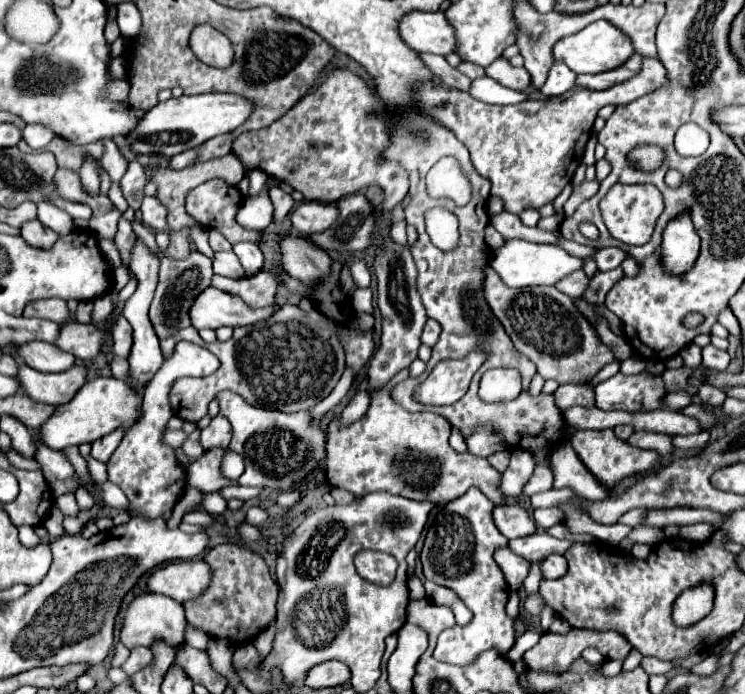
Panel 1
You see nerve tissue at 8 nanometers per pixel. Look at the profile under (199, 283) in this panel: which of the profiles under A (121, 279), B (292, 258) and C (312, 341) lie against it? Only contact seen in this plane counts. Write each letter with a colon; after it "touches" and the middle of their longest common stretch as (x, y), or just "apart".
A: apart
B: apart
C: touches (176, 333)

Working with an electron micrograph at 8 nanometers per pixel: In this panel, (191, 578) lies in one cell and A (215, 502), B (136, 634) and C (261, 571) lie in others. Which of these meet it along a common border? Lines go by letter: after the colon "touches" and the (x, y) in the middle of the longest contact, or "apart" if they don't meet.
A: apart
B: touches (165, 596)
C: touches (209, 582)

